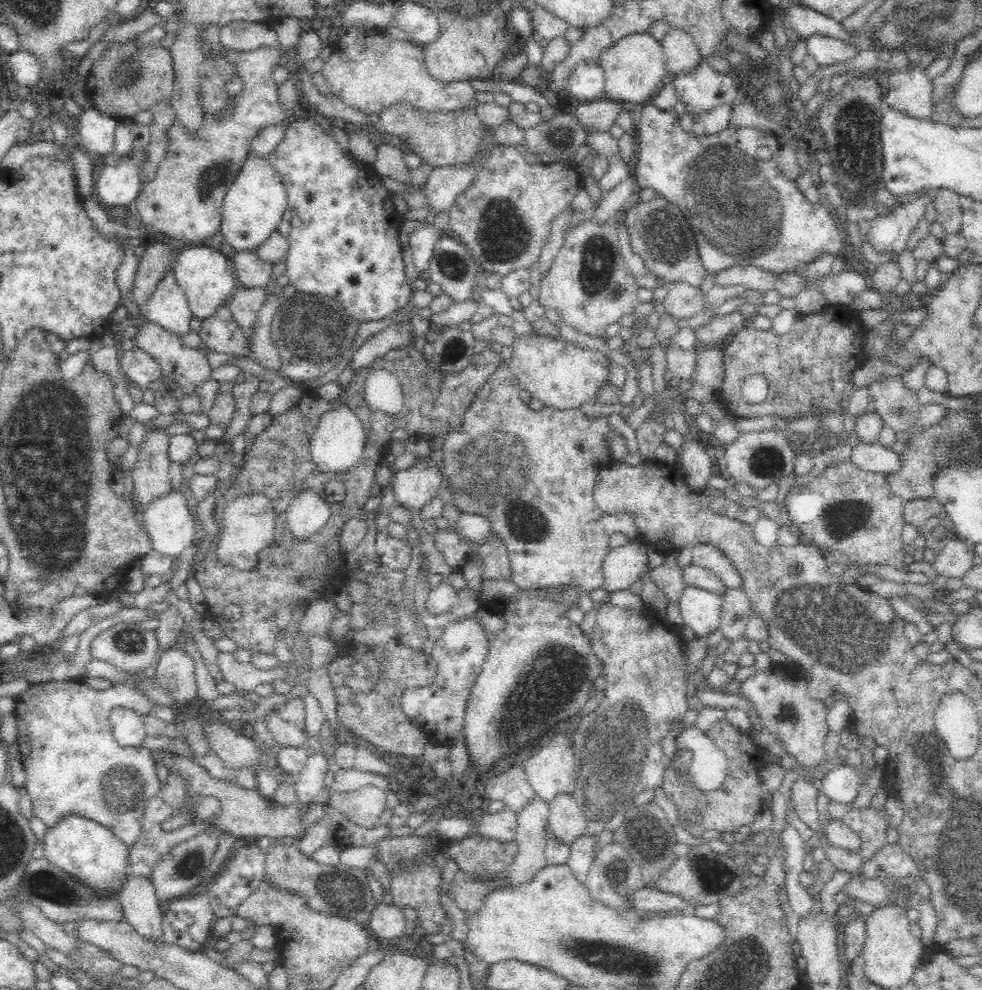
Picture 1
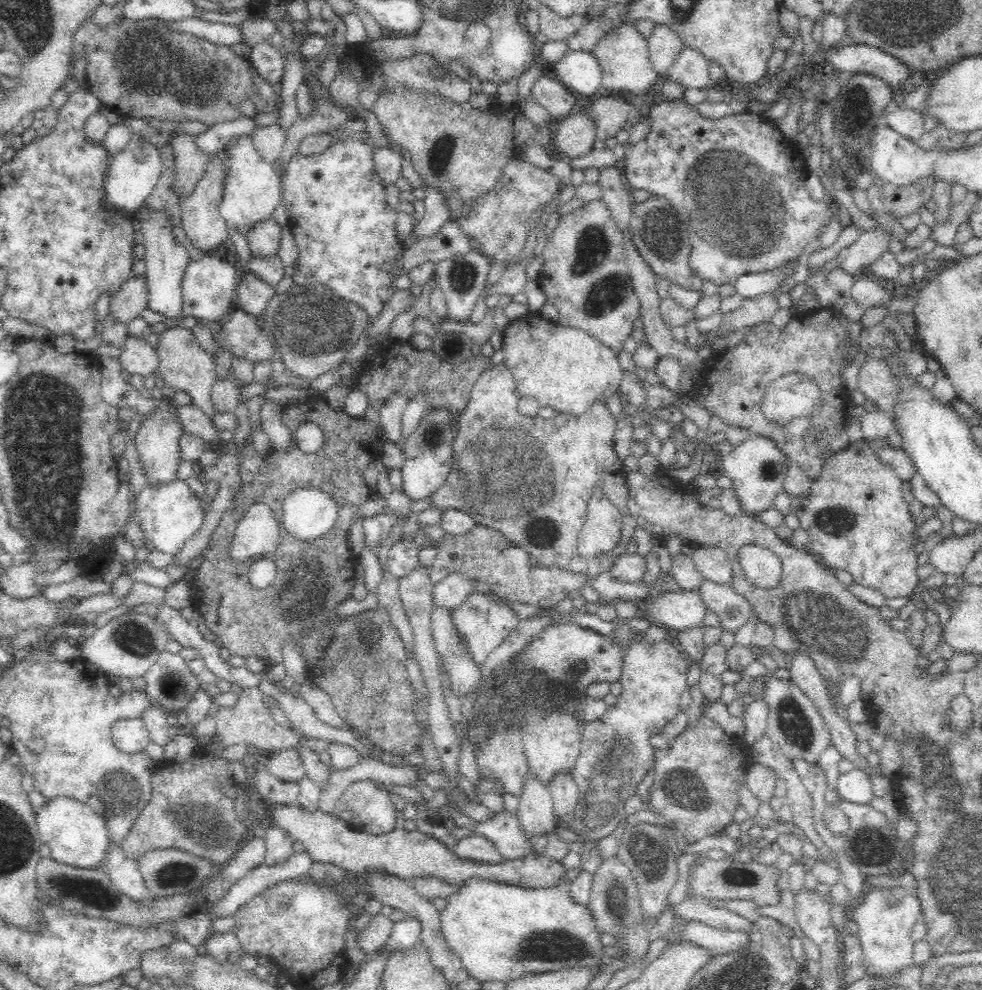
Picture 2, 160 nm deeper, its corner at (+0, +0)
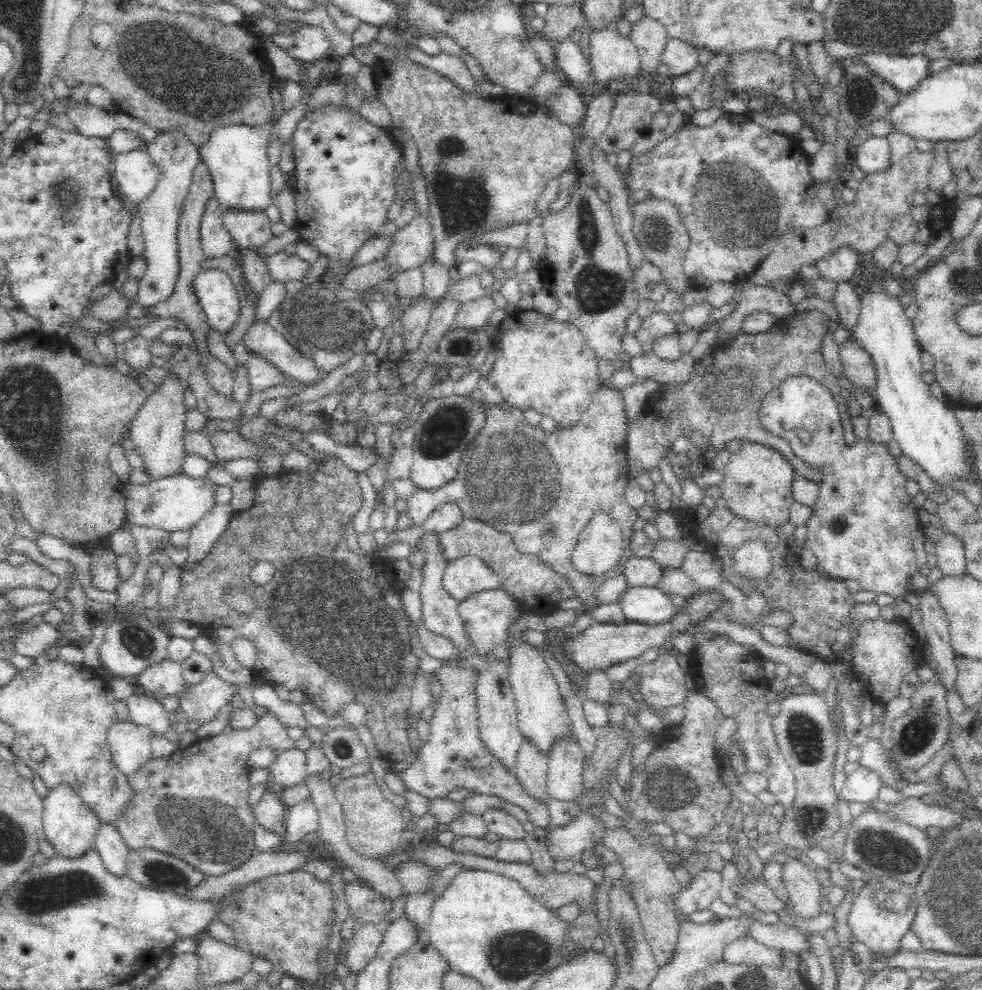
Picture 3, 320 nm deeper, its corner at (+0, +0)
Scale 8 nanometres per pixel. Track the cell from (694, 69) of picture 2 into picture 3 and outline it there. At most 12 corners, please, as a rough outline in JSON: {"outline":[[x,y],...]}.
{"outline":[[670,40],[655,73],[690,74],[699,64],[692,44]]}

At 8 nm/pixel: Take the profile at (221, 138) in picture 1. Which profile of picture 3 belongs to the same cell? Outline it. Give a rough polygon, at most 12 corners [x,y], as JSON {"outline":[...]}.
{"outline":[[212,193],[200,221],[204,258],[232,254],[233,240]]}

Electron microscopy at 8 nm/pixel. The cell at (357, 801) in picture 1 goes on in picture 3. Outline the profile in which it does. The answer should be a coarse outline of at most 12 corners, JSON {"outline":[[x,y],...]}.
{"outline":[[374,772],[335,786],[354,852],[380,860],[403,845],[402,810]]}

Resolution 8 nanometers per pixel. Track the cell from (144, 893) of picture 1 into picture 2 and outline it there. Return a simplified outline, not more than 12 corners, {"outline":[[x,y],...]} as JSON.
{"outline":[[111,842],[100,870],[116,889],[138,903],[151,893],[139,872]]}

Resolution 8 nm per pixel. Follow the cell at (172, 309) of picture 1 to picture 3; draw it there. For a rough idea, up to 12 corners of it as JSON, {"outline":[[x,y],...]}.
{"outline":[[179,130],[145,146],[160,172],[135,208],[147,269],[134,300],[166,302],[199,147]]}

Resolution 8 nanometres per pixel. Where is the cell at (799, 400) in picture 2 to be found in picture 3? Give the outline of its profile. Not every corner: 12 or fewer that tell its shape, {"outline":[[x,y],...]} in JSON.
{"outline":[[786,378],[766,431],[822,473],[818,571],[903,599],[927,565],[888,446],[845,443],[822,383]]}

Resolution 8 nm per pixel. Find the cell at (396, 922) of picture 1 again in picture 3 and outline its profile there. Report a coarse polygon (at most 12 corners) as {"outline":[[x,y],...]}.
{"outline":[[362,924],[342,962],[358,974],[382,944],[385,925]]}

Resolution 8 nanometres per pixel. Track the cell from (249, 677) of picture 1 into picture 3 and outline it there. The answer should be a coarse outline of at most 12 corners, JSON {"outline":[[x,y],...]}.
{"outline":[[230,723],[128,779],[129,851],[205,877],[256,853],[247,758],[284,725]]}

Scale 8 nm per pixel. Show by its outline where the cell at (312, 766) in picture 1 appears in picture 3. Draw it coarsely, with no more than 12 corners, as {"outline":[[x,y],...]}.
{"outline":[[311,797],[286,808],[286,846],[319,830]]}

